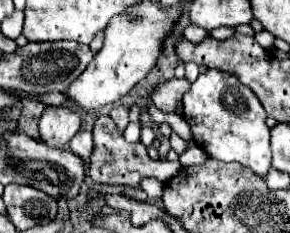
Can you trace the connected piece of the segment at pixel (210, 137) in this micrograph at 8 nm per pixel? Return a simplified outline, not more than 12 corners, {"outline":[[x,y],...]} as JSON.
{"outline":[[203,72],[183,96],[215,160],[271,170],[271,128],[233,74]]}

